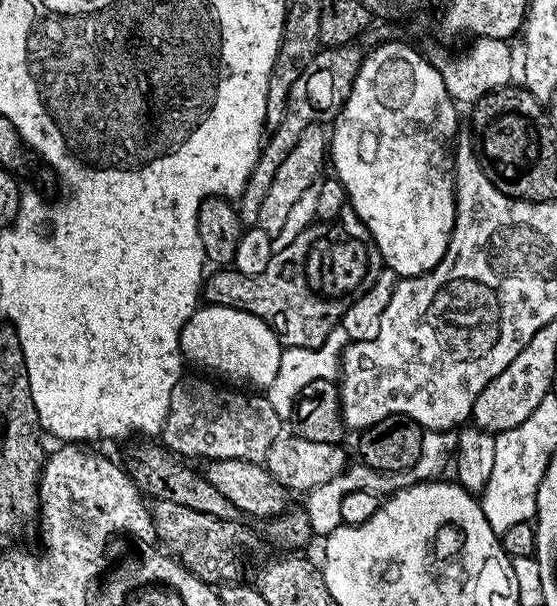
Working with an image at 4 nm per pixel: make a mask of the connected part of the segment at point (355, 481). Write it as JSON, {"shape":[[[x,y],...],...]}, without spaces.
{"shape":[[[424,430],[421,443],[421,455],[417,464],[407,470],[399,471],[377,471],[366,466],[361,461],[353,461],[343,474],[338,475],[324,485],[315,486],[306,494],[304,508],[307,510],[312,534],[326,537],[342,524],[341,501],[351,492],[372,492],[380,497],[389,497],[398,491],[402,491],[413,484],[430,482],[440,478],[446,467],[450,466],[455,452],[459,446],[459,434],[456,430],[428,431]]]}

